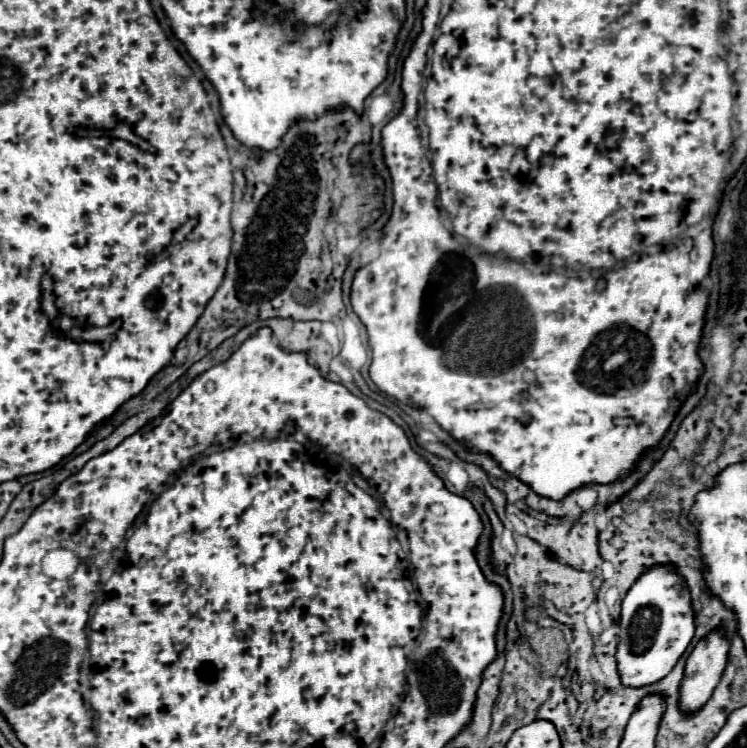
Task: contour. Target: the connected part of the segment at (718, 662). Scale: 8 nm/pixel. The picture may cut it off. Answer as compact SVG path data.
M712 630L688 656L684 680L680 686L680 708L696 712L702 708L718 686L724 666L728 664L728 638L724 630Z

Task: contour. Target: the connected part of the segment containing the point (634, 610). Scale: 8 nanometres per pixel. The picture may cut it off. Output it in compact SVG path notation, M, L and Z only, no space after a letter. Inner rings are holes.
M652 566L652 570L646 570L622 600L620 644L616 652L622 684L640 688L662 680L688 648L694 628L692 598L688 586L684 586L684 578L672 566Z

